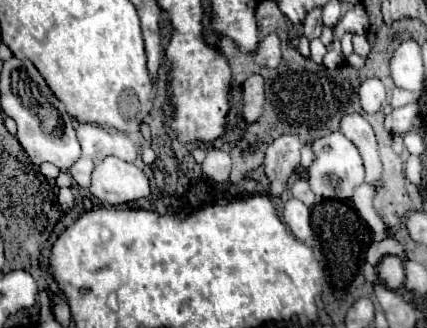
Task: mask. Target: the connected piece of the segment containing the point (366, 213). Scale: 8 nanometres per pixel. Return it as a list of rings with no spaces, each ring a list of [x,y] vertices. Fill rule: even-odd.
[[[361,184],[355,190],[353,196],[353,204],[359,212],[359,216],[369,224],[369,228],[373,230],[373,240],[383,240],[383,232],[385,232],[385,224],[379,218],[379,214],[373,208],[373,188],[367,184]]]

